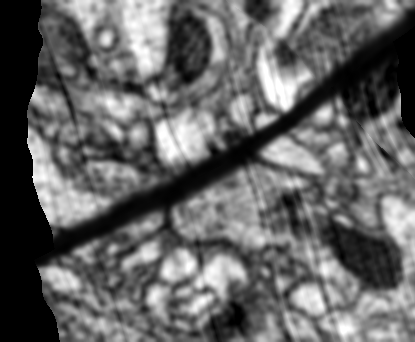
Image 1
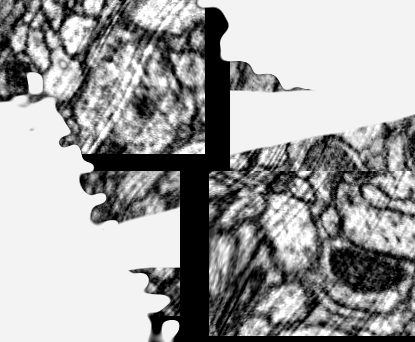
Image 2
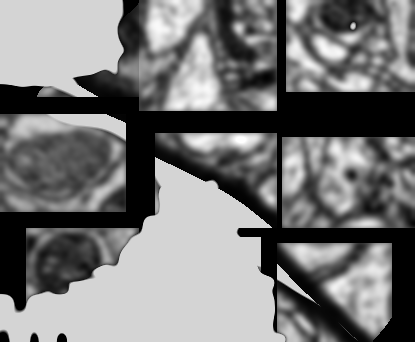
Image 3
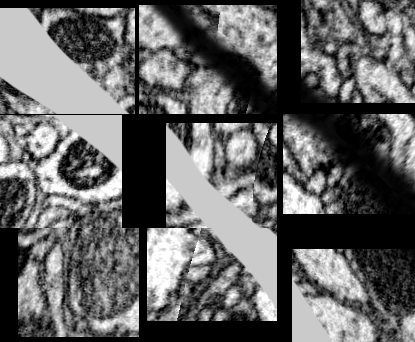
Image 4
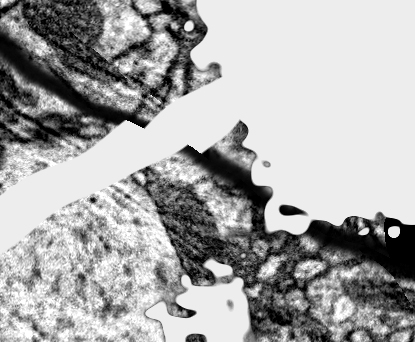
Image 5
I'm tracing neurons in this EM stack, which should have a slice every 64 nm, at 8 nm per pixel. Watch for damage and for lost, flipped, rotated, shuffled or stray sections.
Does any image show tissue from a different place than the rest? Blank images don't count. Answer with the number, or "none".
5

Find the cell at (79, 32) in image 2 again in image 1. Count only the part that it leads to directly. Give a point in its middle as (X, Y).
(178, 265)

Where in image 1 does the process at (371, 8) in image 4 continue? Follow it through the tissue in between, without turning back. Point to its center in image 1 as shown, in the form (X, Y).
(61, 280)

